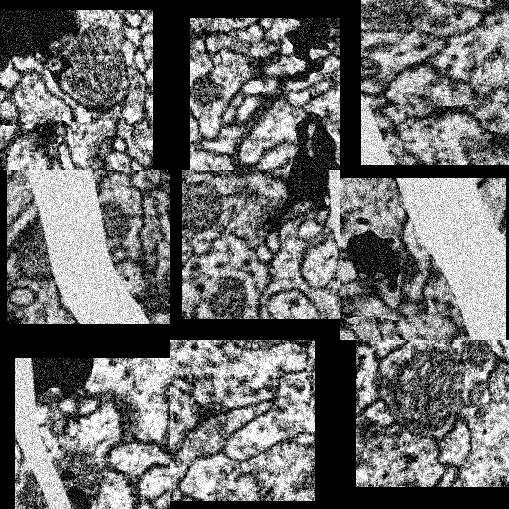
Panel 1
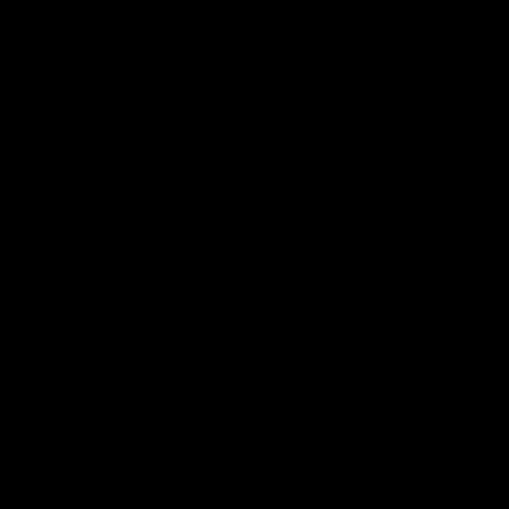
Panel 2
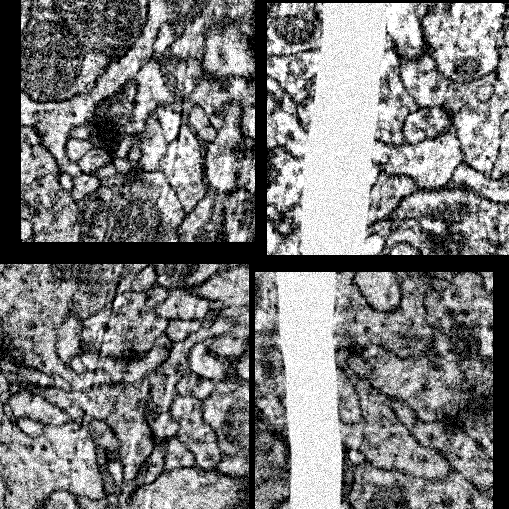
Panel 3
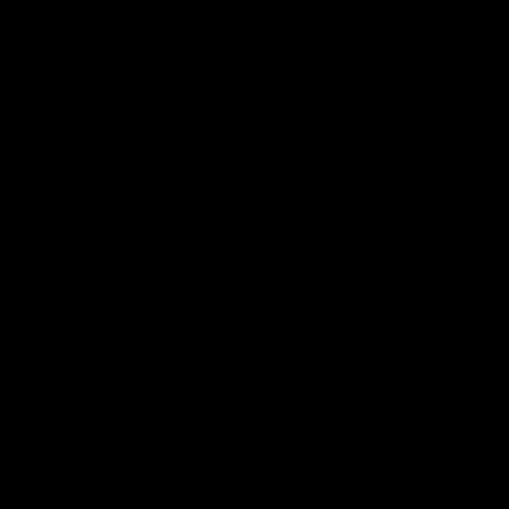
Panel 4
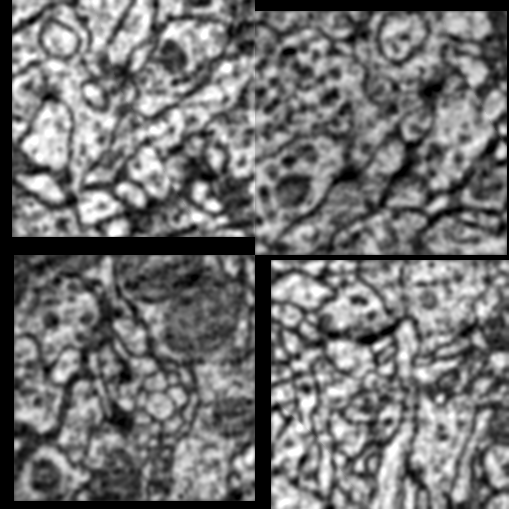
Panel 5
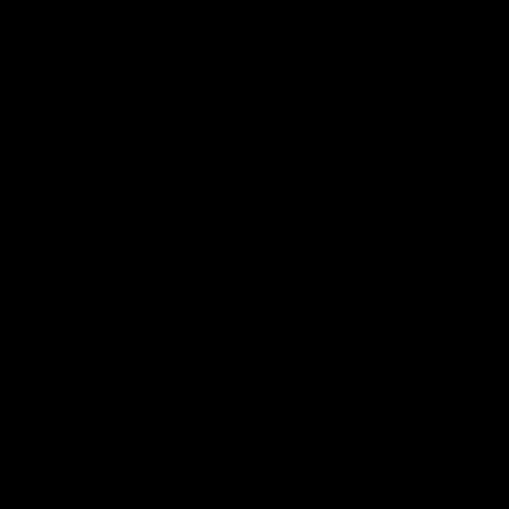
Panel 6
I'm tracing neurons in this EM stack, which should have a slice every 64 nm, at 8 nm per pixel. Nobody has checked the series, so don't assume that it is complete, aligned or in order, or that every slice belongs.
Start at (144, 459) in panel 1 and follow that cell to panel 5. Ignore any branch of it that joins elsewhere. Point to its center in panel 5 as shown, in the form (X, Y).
(469, 21)

